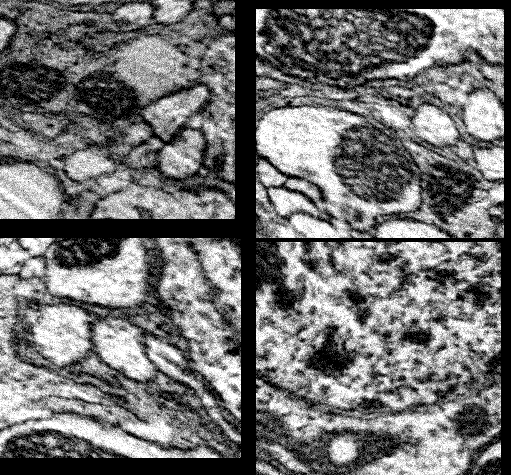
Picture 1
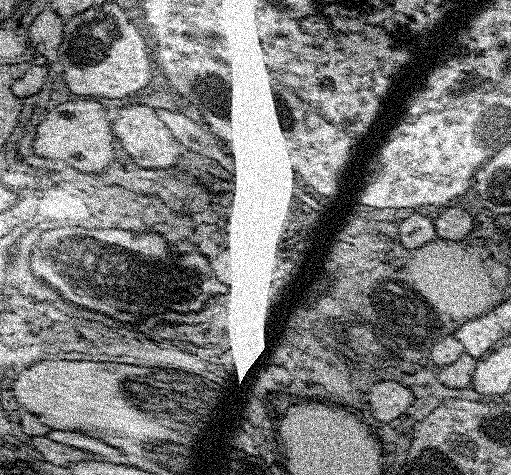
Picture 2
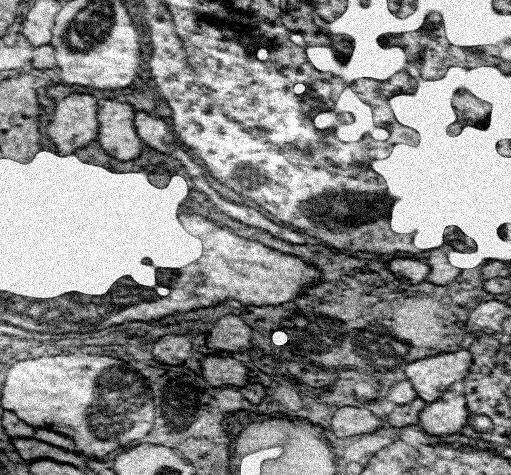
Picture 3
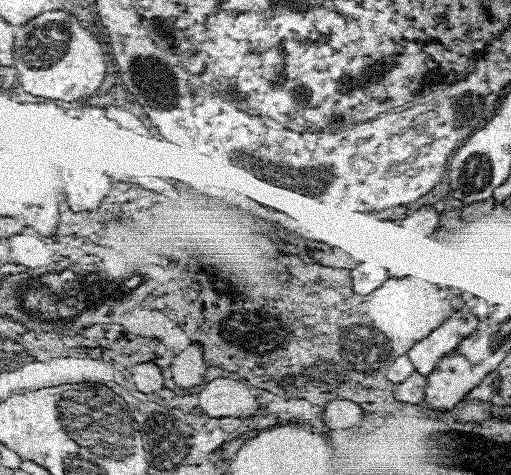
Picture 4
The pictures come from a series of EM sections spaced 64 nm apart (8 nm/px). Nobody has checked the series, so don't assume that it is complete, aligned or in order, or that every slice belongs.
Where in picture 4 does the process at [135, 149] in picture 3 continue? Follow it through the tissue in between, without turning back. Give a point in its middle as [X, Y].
[84, 180]

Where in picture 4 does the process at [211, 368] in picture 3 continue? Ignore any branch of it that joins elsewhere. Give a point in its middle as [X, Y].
[221, 398]

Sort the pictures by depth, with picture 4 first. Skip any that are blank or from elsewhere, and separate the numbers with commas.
4, 2, 1, 3

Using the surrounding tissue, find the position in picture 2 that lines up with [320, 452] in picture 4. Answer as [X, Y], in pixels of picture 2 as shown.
[365, 447]

